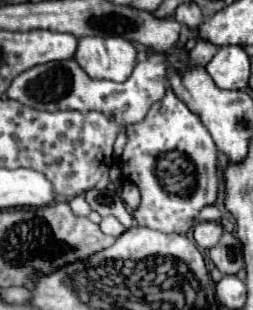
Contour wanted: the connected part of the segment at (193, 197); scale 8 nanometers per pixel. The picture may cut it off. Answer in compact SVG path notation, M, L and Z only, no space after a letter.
M167 89L167 95L149 109L141 123L127 127L127 135L129 141L121 155L121 171L141 191L141 203L133 211L135 221L163 233L187 233L197 213L213 205L219 195L217 147L209 131Z

